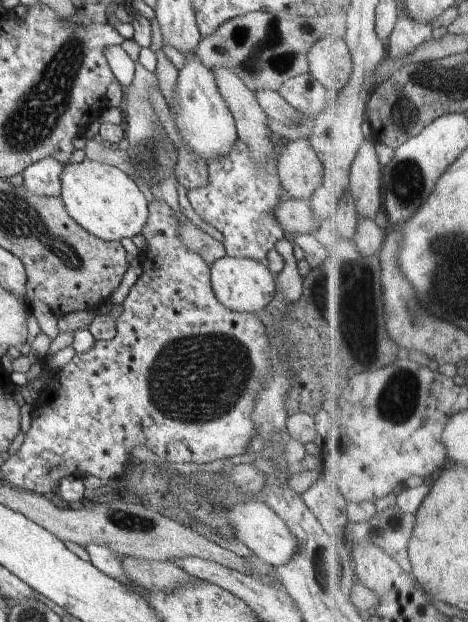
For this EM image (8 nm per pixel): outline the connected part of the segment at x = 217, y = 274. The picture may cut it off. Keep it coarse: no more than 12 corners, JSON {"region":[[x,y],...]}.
{"region":[[228,255],[211,265],[216,301],[260,314],[274,297],[267,264]]}

